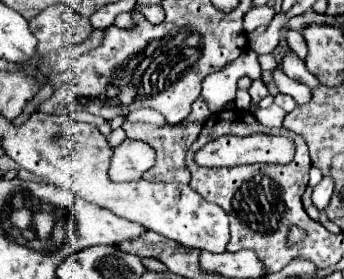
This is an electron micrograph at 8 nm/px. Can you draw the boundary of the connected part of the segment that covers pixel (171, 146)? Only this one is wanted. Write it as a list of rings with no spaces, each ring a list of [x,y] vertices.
[[[128,120],[122,124],[122,128],[126,130],[128,138],[132,140],[142,140],[142,142],[148,142],[154,150],[156,150],[156,166],[150,168],[146,174],[144,174],[144,180],[148,182],[190,182],[190,172],[184,164],[184,156],[186,156],[186,150],[188,146],[198,138],[200,130],[202,130],[202,124],[166,124],[162,128],[158,126],[152,126],[152,124],[130,124]]]

